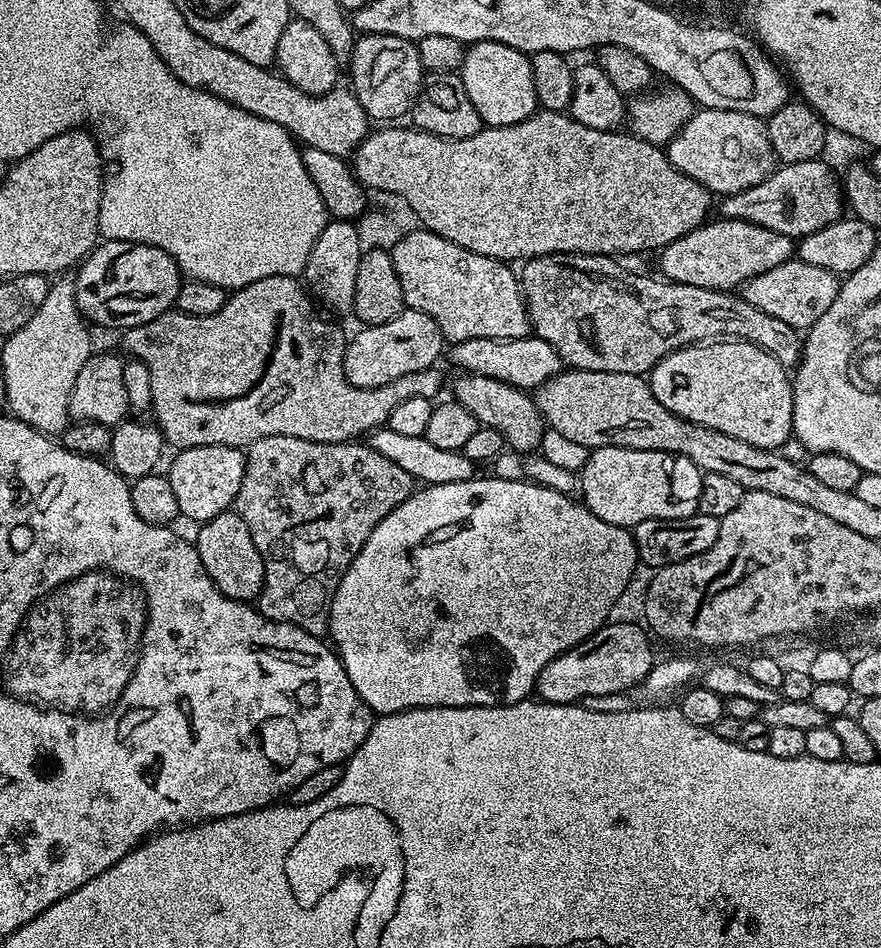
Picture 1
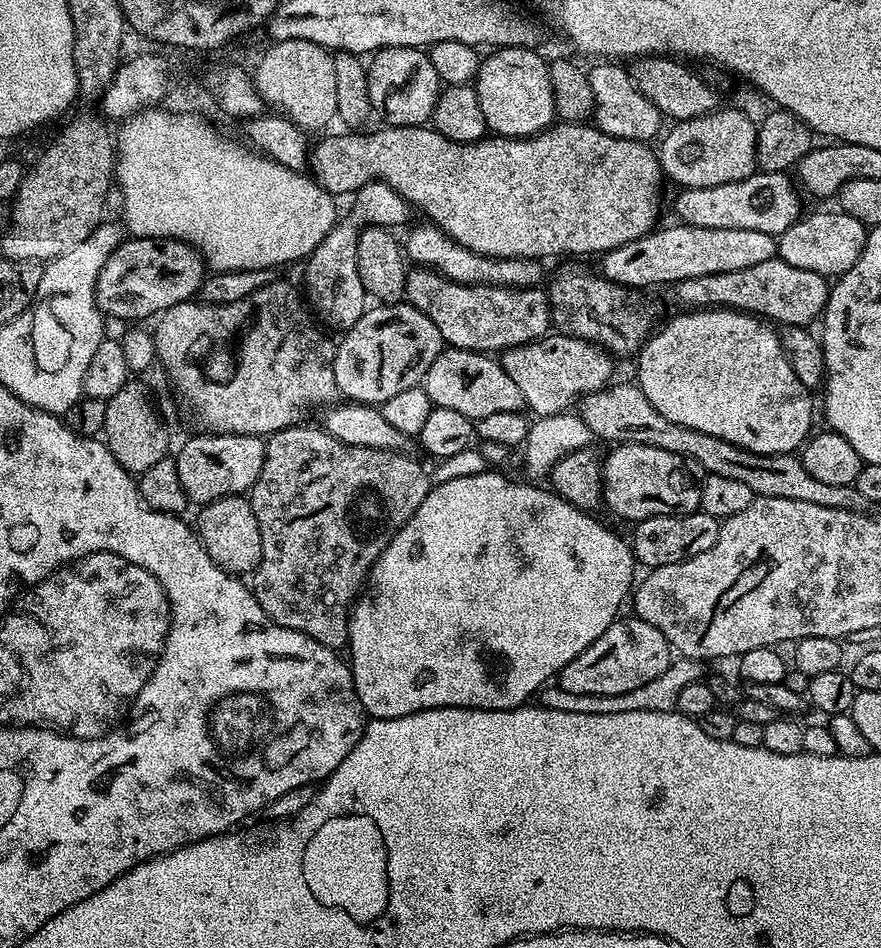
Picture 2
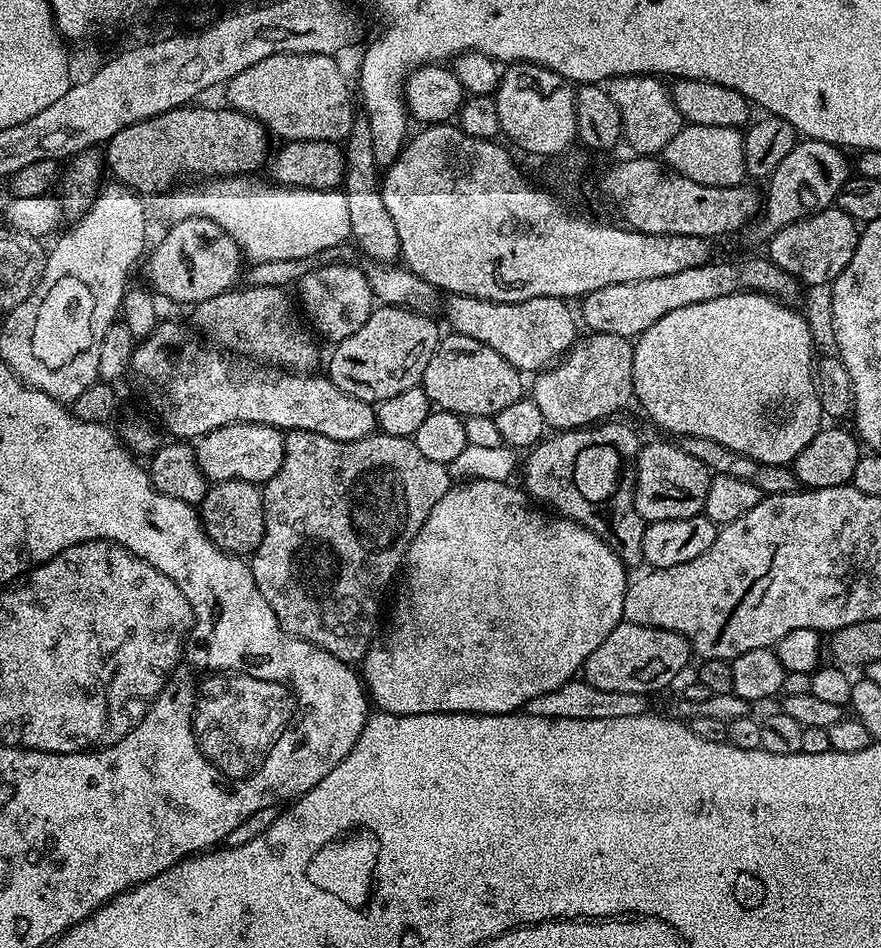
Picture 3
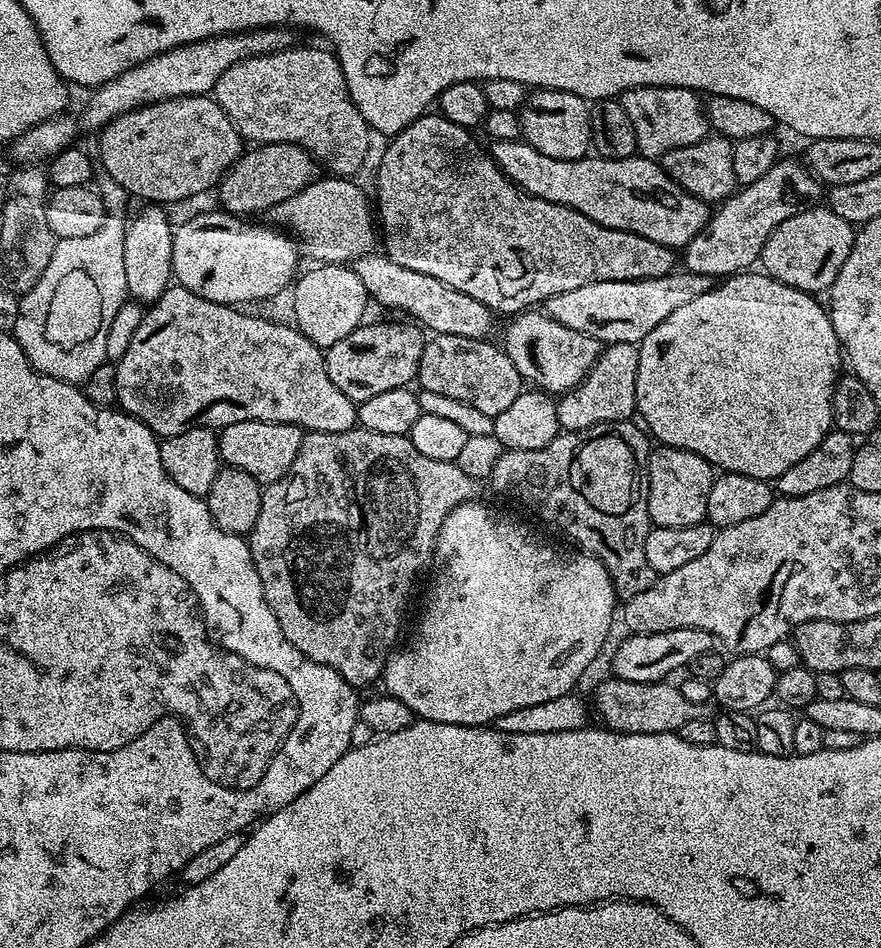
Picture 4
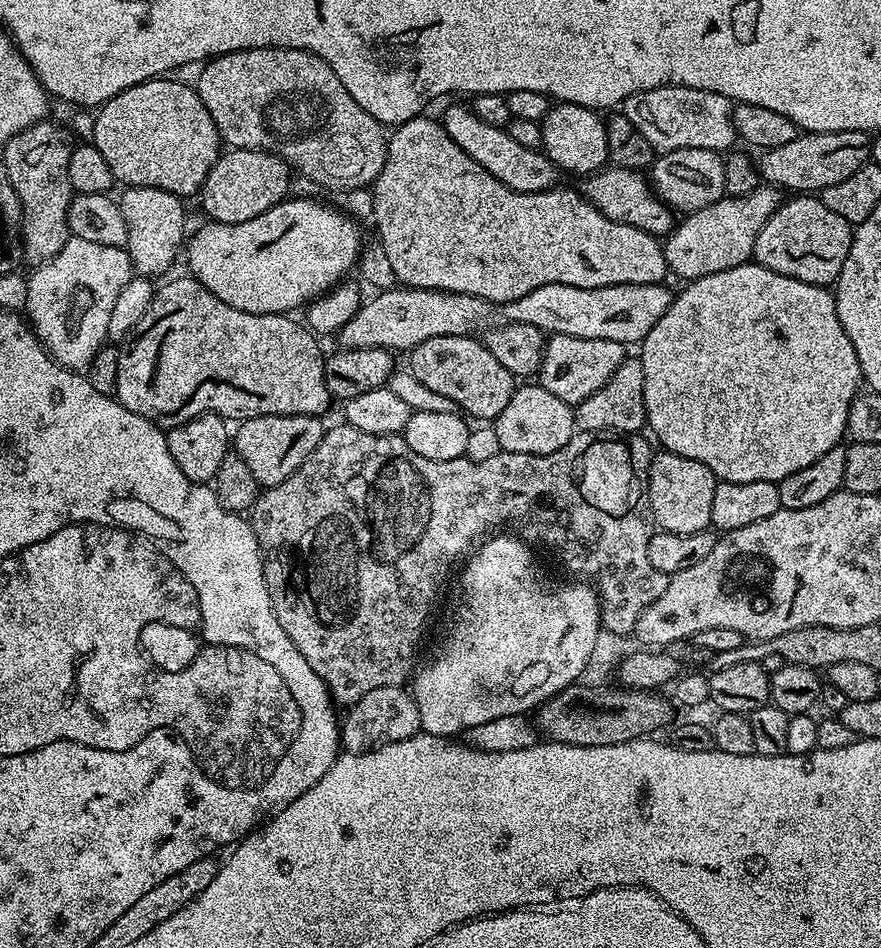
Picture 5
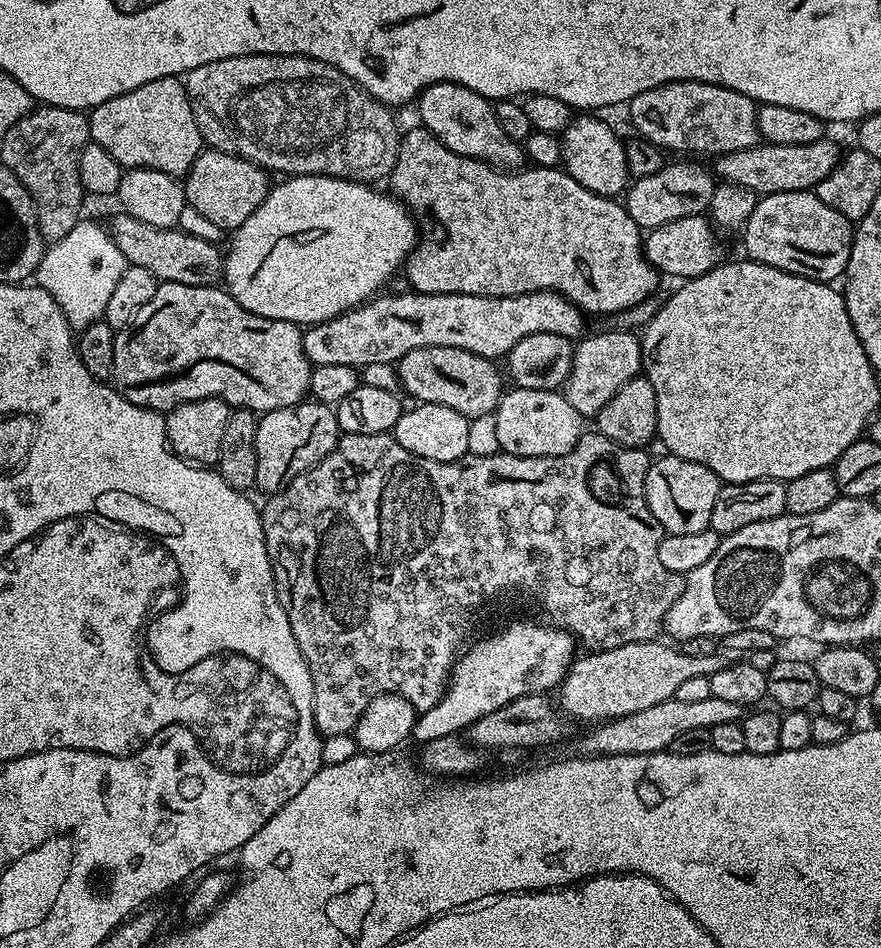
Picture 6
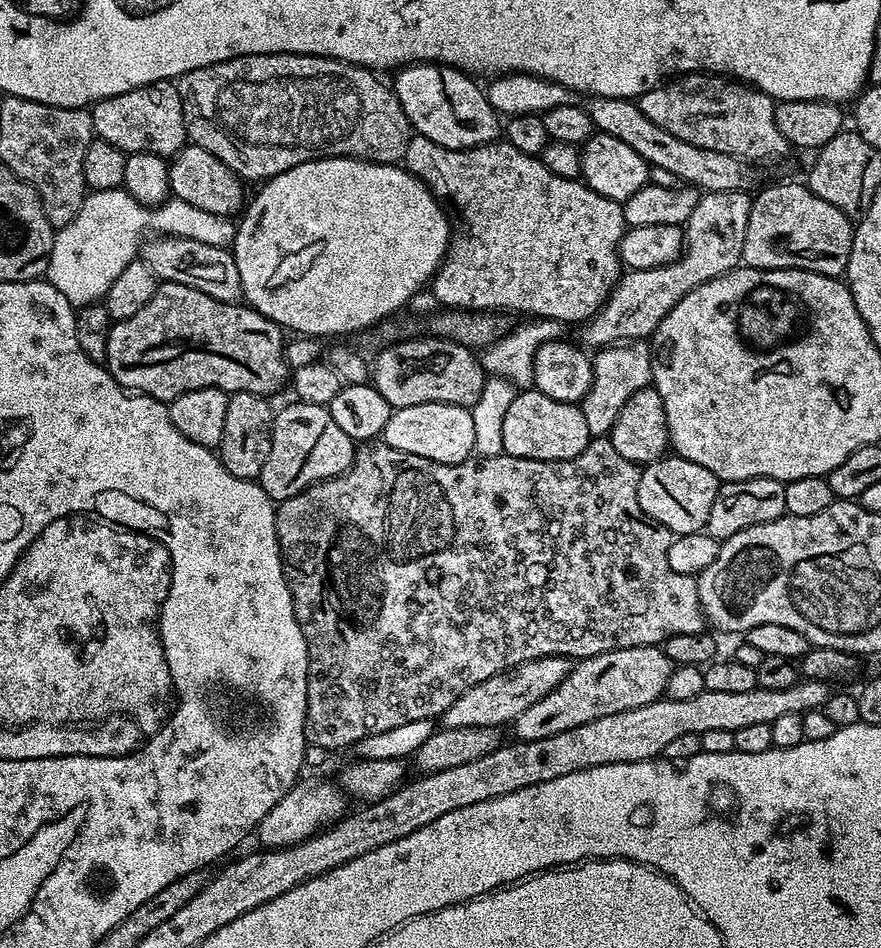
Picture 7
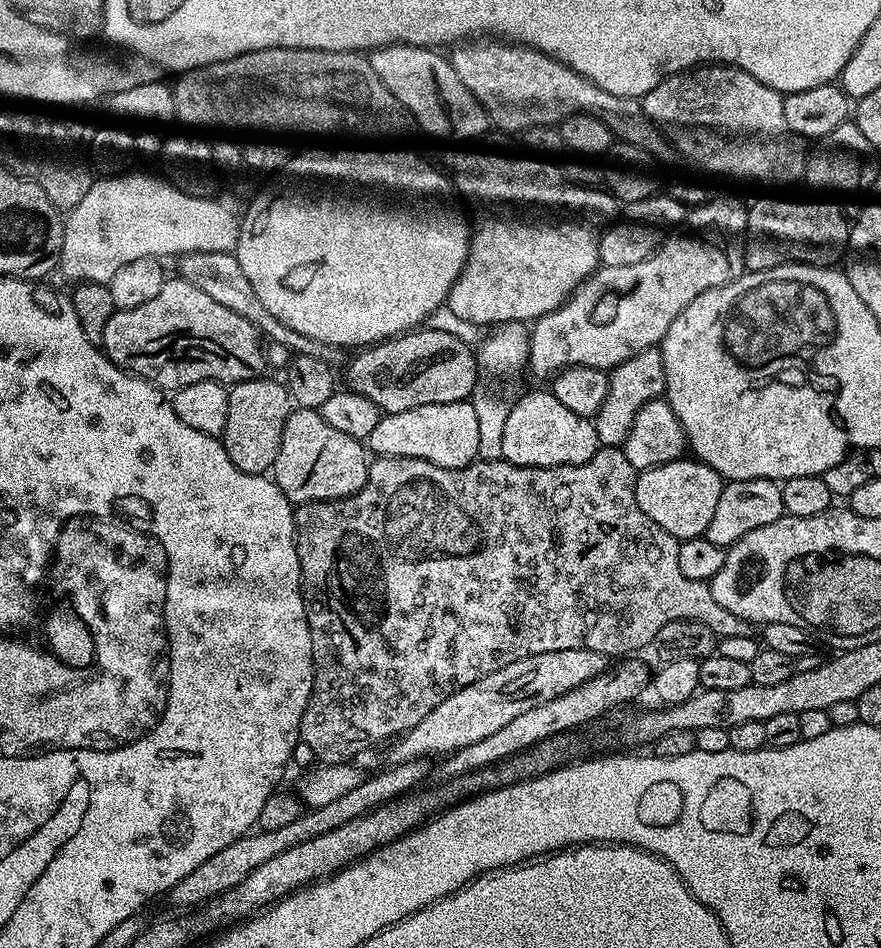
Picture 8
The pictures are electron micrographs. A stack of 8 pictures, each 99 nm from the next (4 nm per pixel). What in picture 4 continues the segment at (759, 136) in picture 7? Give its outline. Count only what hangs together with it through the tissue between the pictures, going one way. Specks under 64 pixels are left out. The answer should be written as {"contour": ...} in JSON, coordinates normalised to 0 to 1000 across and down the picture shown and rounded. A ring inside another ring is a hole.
{"contour":[[[716,93],[703,102],[703,108],[715,123],[715,133],[720,133],[722,158],[725,164],[753,167],[760,158],[788,154],[788,150],[805,142],[806,132],[800,111],[784,93]]]}

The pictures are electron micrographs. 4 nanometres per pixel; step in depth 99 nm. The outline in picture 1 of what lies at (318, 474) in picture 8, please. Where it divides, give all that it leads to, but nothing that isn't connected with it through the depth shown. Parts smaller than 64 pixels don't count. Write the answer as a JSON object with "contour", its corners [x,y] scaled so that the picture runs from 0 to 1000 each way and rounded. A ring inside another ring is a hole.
{"contour":[[[220,470],[203,474],[199,480],[195,491],[188,495],[188,501],[210,550],[230,551],[260,539],[267,533],[279,496],[278,478],[274,474],[261,470]]]}

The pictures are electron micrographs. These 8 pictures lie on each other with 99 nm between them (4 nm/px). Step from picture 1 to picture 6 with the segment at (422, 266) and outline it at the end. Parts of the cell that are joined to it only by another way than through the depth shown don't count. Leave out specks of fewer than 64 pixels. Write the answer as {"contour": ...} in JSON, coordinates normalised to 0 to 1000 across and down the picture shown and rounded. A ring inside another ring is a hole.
{"contour":[[[681,350],[678,354],[666,354],[650,366],[642,417],[647,428],[652,428],[658,439],[675,441],[679,432],[683,432],[683,428],[688,428],[711,403],[728,396],[731,374],[726,368],[728,355],[723,351],[721,354],[717,350]]]}

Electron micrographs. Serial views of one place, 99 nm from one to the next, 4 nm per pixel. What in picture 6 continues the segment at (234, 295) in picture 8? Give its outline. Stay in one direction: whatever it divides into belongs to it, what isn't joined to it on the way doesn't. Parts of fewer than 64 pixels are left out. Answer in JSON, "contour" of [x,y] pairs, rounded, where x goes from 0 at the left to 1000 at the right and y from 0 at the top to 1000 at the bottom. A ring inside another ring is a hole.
{"contour":[[[133,223],[133,228],[125,235],[128,253],[134,264],[138,264],[142,275],[149,281],[161,281],[170,285],[178,296],[196,295],[211,302],[245,302],[251,299],[254,289],[254,270],[240,253],[220,251],[220,247],[210,245],[203,239],[176,241],[148,225]]]}

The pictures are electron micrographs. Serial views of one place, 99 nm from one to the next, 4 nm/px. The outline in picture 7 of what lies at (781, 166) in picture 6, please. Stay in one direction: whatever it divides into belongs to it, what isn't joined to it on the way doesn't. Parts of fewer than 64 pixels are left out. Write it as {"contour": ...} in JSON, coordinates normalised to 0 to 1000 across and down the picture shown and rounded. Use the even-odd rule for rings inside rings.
{"contour":[[[674,101],[666,107],[665,117],[672,127],[677,139],[692,141],[692,146],[701,146],[711,150],[715,158],[720,158],[740,177],[756,179],[764,191],[776,196],[784,196],[796,204],[800,203],[842,203],[854,190],[854,181],[848,172],[829,162],[815,162],[815,158],[801,158],[797,154],[783,154],[783,150],[774,150],[774,146],[765,146],[760,137],[751,137],[751,133],[742,133],[733,120],[729,120],[725,109],[717,105],[703,105]]]}

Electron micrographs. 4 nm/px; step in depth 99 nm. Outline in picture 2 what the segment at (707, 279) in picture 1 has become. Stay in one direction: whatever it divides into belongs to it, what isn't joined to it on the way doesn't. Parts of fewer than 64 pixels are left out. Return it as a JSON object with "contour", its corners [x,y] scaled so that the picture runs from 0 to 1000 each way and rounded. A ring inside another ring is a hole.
{"contour":[[[771,234],[764,237],[764,241],[746,239],[720,255],[711,255],[711,259],[701,259],[684,267],[680,271],[680,286],[705,304],[722,306],[717,304],[740,304],[743,300],[762,302],[779,293],[798,293],[801,289],[825,289],[827,285],[847,285],[850,281],[862,281],[864,276],[880,274],[883,270],[882,250],[865,247],[865,243],[801,243],[797,238],[783,238]]]}

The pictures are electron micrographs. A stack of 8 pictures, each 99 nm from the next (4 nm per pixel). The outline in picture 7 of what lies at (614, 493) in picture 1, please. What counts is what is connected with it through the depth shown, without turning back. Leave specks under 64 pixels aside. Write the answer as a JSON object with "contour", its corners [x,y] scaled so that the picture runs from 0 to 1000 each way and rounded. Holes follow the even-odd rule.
{"contour":[[[758,479],[741,489],[730,491],[724,508],[724,530],[742,551],[773,565],[793,561],[802,554],[806,534],[810,534],[810,521],[815,521],[817,513],[818,507],[810,500],[806,500],[801,492],[792,492],[792,487]]]}

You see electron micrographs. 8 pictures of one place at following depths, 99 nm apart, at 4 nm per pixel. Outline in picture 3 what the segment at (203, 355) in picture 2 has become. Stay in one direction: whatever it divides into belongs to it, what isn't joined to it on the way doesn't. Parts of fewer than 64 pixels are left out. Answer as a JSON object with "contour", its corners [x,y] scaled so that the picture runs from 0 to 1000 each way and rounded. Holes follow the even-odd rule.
{"contour":[[[311,302],[272,303],[264,303],[262,306],[247,310],[243,314],[234,314],[234,319],[221,322],[219,329],[222,330],[219,331],[218,338],[237,354],[235,358],[242,364],[249,365],[269,377],[289,378],[292,381],[303,382],[318,390],[350,395],[355,390],[362,389],[359,387],[362,384],[364,387],[365,376],[363,380],[363,371],[359,368],[358,361],[354,360],[355,351],[350,346],[351,351],[345,347],[345,344],[347,345],[346,339],[343,336],[338,325],[338,330],[336,330],[336,325],[331,322],[330,314],[326,312],[328,309],[323,305],[312,304]]]}

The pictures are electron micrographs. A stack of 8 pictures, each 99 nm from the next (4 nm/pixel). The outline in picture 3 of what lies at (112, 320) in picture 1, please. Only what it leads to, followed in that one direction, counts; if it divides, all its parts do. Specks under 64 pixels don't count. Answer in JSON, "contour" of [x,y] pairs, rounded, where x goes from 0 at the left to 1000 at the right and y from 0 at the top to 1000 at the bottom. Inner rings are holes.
{"contour":[[[228,228],[202,232],[194,238],[196,241],[178,255],[177,263],[174,266],[171,263],[166,270],[169,295],[167,299],[178,313],[185,314],[187,312],[188,315],[196,316],[200,321],[221,323],[234,319],[234,314],[243,314],[247,310],[260,307],[271,296],[268,295],[271,291],[274,294],[272,274],[275,275],[275,267],[266,255],[266,251],[260,245],[252,243],[252,238],[247,238],[243,233]]]}

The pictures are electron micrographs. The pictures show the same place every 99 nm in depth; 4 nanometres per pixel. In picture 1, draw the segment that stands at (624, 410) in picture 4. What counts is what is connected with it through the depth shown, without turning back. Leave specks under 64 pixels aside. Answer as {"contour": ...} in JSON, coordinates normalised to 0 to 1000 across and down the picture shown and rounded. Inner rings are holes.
{"contour":[[[600,352],[587,359],[562,359],[561,357],[529,357],[519,359],[507,368],[515,383],[527,395],[548,397],[552,401],[564,401],[582,405],[585,409],[607,411],[615,408],[624,399],[629,399],[638,390],[638,381],[622,361]]]}

